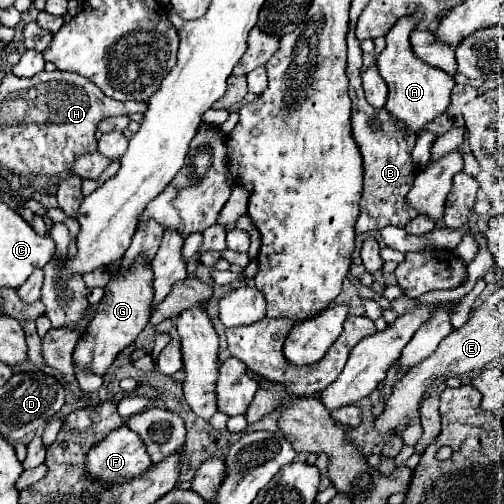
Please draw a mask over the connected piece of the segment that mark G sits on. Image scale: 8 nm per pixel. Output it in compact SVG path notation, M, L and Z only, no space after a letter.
M139 263L139 267L131 267L127 275L119 269L109 269L111 281L105 287L105 297L99 307L99 315L89 323L87 331L81 335L75 351L73 351L73 365L81 369L89 369L97 375L105 375L115 357L129 347L143 327L149 323L151 317L151 299L153 299L153 275L149 263Z

